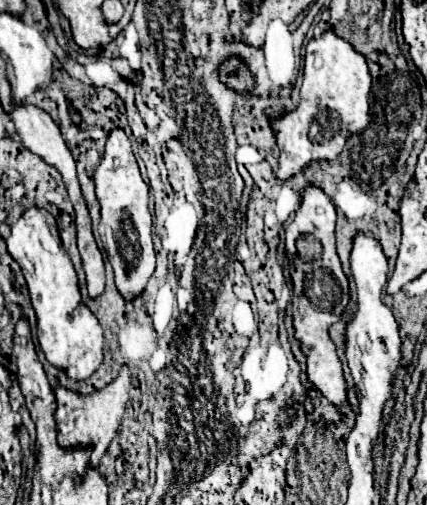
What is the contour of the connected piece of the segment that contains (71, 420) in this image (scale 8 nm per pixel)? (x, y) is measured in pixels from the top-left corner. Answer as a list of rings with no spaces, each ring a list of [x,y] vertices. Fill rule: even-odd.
[[[121,367],[119,377],[113,383],[109,383],[101,391],[95,391],[89,397],[81,397],[81,395],[71,393],[63,387],[57,387],[55,389],[55,397],[57,397],[55,421],[57,421],[59,445],[65,447],[65,449],[91,449],[89,467],[97,467],[99,459],[105,455],[109,443],[117,435],[117,429],[121,425],[121,417],[123,417],[123,411],[125,411],[129,387],[131,387],[131,379],[129,379],[127,367]]]

